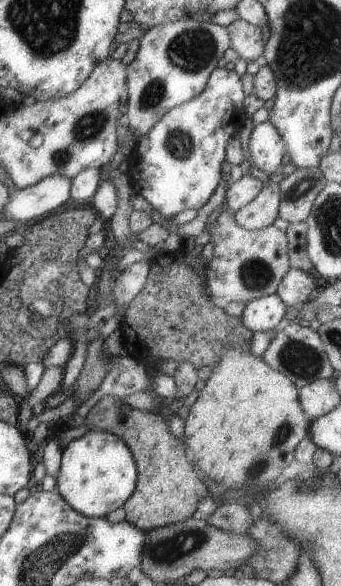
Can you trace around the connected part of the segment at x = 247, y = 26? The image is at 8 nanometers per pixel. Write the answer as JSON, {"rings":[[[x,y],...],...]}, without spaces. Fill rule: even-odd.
{"rings":[[[238,18],[226,26],[226,31],[230,47],[237,53],[238,58],[250,62],[262,55],[263,41],[259,27]]]}

